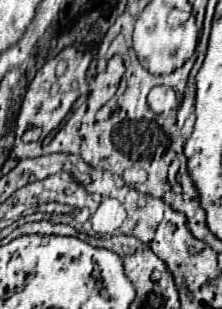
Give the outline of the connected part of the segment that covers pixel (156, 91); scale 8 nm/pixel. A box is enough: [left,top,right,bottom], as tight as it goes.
[149,86,179,114]

